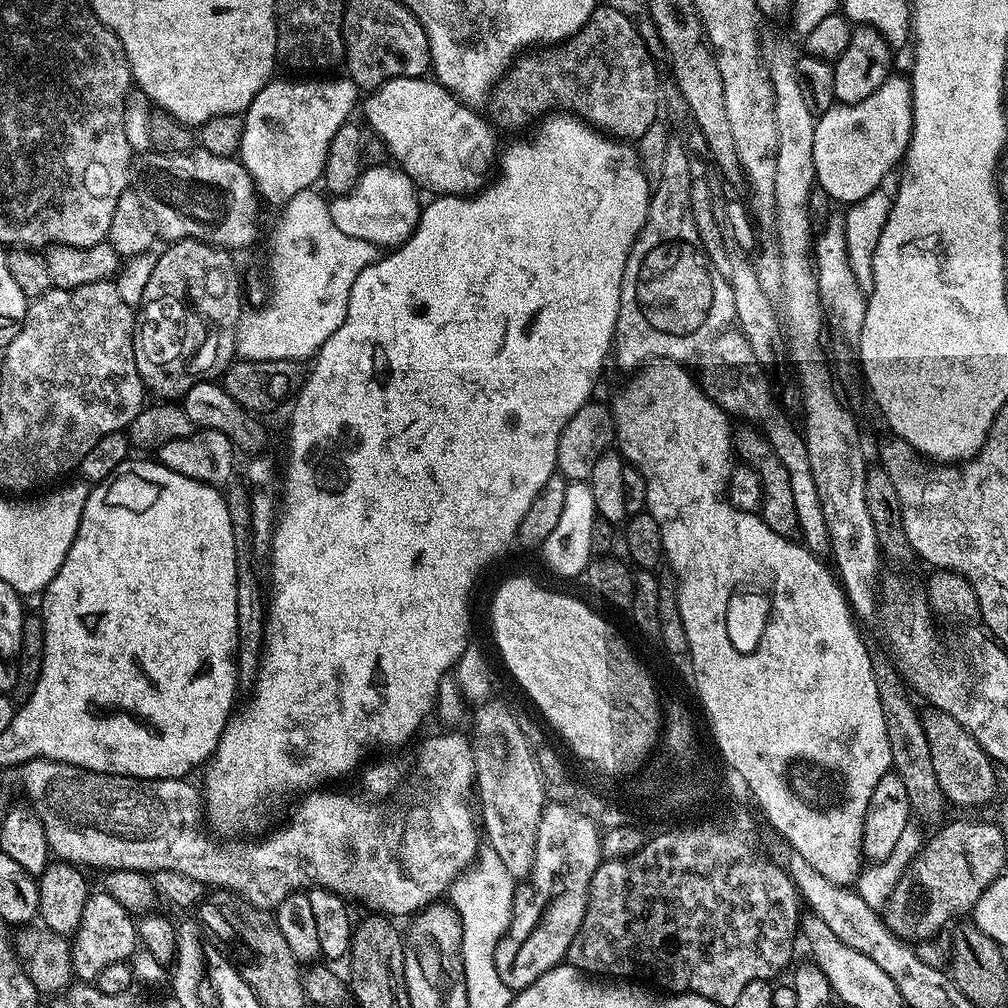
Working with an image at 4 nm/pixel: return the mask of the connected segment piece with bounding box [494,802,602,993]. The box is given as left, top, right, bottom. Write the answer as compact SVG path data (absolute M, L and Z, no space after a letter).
M545 803L538 822L532 870L524 882L528 884L521 883L517 887L512 898L510 924L494 950L494 966L498 966L498 978L502 978L502 982L506 982L513 993L521 992L530 986L530 982L538 982L546 970L565 963L570 942L574 942L574 934L578 934L578 926L582 926L588 905L588 887L594 878L594 870L602 863L601 835L601 829L594 821L576 812L567 803Z

